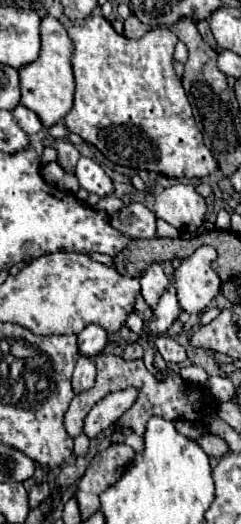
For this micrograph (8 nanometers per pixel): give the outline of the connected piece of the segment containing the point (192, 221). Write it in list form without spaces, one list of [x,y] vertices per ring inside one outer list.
[[[172,185],[164,189],[154,201],[154,213],[176,229],[196,231],[206,213],[206,201],[194,189],[194,185]]]

